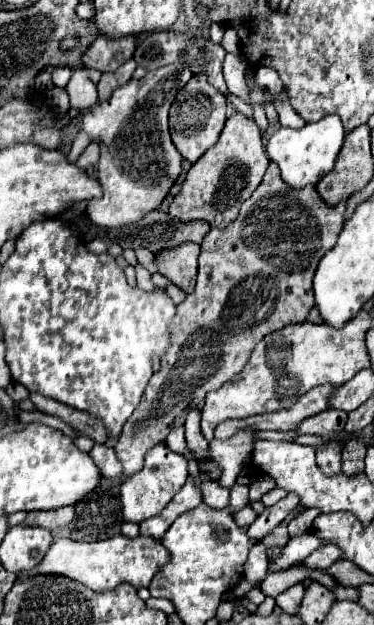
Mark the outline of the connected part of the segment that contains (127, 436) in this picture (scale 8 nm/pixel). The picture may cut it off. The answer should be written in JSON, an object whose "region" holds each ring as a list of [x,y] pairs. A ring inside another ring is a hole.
{"region":[[[270,162],[260,186],[248,200],[242,202],[238,218],[226,228],[222,230],[212,228],[206,234],[200,252],[198,282],[194,292],[188,294],[186,300],[178,304],[174,326],[170,326],[170,348],[162,358],[162,368],[158,374],[150,378],[150,384],[146,386],[140,404],[136,406],[134,414],[126,420],[118,444],[114,446],[116,456],[122,464],[122,480],[142,470],[146,452],[156,444],[162,444],[174,428],[184,426],[188,412],[196,408],[198,402],[202,402],[210,390],[218,390],[222,384],[226,384],[234,374],[238,374],[244,368],[246,358],[250,358],[250,352],[266,334],[284,328],[286,324],[304,322],[306,314],[314,306],[312,302],[314,268],[318,266],[322,252],[334,246],[334,238],[338,236],[344,222],[346,202],[348,200],[340,200],[336,206],[330,206],[320,198],[314,186],[306,186],[302,190],[286,186],[280,178],[278,166]]]}

